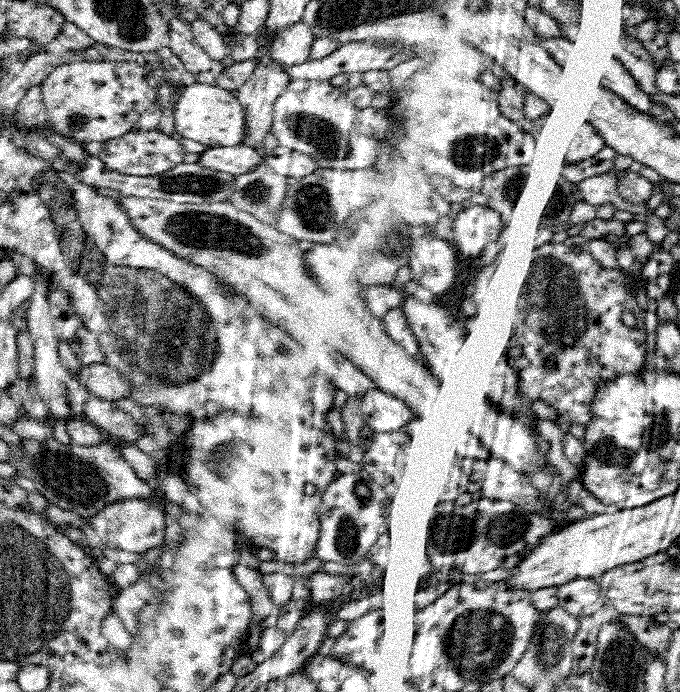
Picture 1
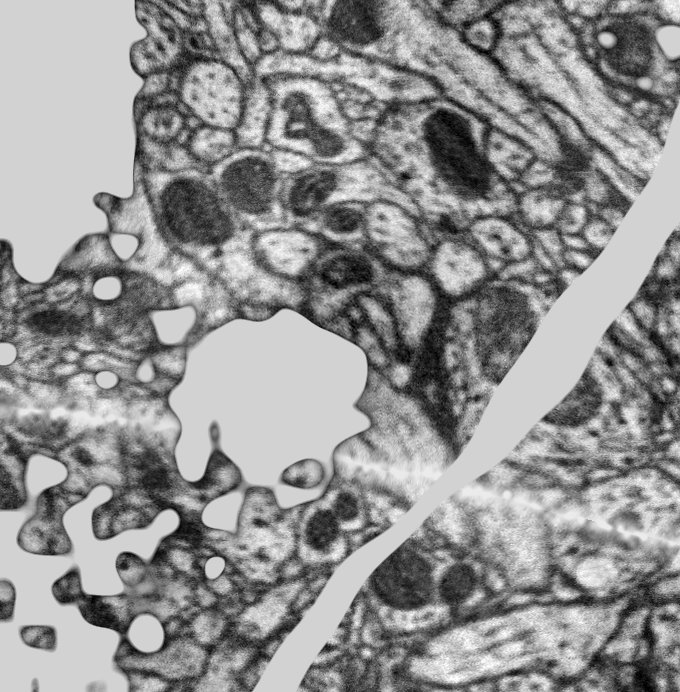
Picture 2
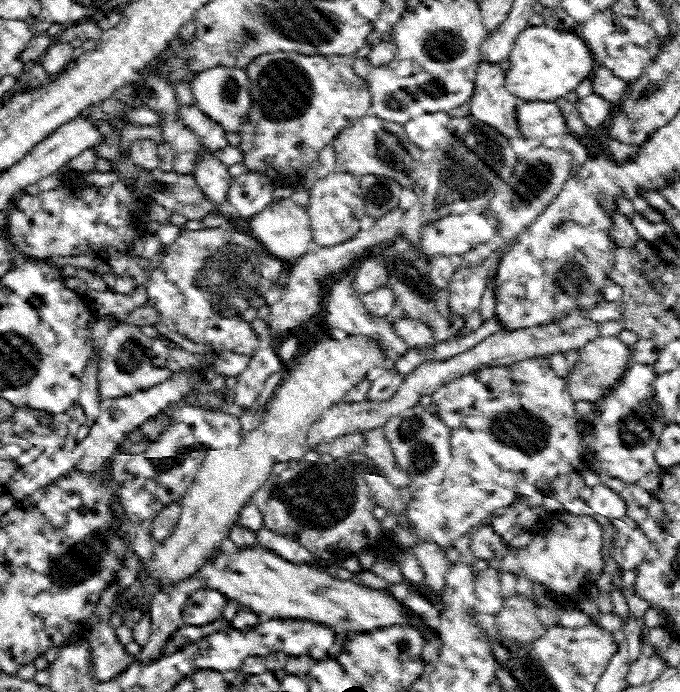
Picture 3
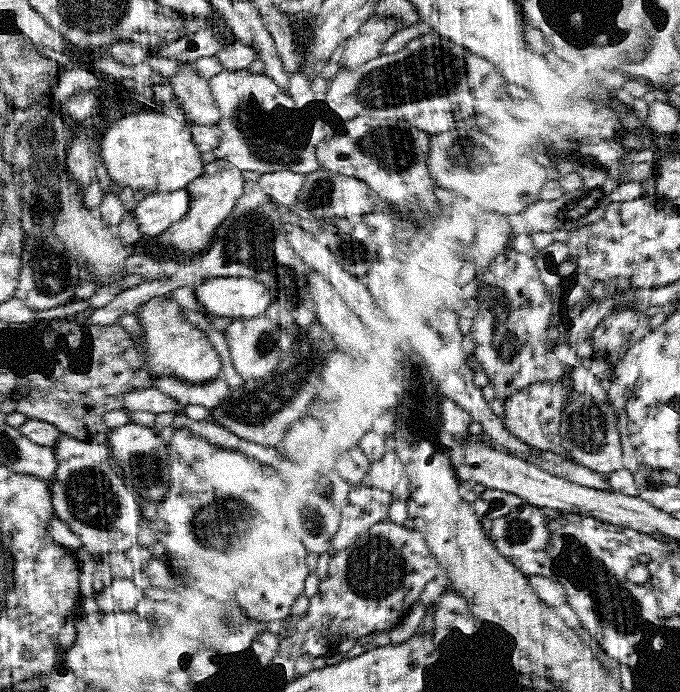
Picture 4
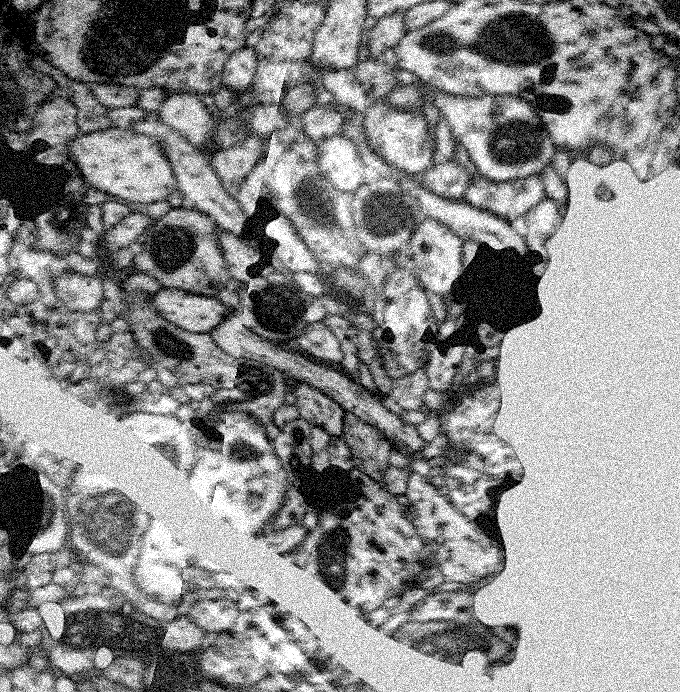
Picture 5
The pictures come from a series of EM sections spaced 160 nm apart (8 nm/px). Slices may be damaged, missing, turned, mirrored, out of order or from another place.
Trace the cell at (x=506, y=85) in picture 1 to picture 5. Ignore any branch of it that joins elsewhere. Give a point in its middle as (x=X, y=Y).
(x=502, y=138)

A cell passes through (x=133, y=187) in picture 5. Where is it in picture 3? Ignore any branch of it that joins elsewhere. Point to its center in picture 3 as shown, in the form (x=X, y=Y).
(x=546, y=63)

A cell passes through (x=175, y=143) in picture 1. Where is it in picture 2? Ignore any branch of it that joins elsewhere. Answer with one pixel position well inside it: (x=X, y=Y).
(x=163, y=125)

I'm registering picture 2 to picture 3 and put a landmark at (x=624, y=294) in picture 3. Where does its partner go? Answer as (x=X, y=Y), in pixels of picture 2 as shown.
(x=88, y=337)

